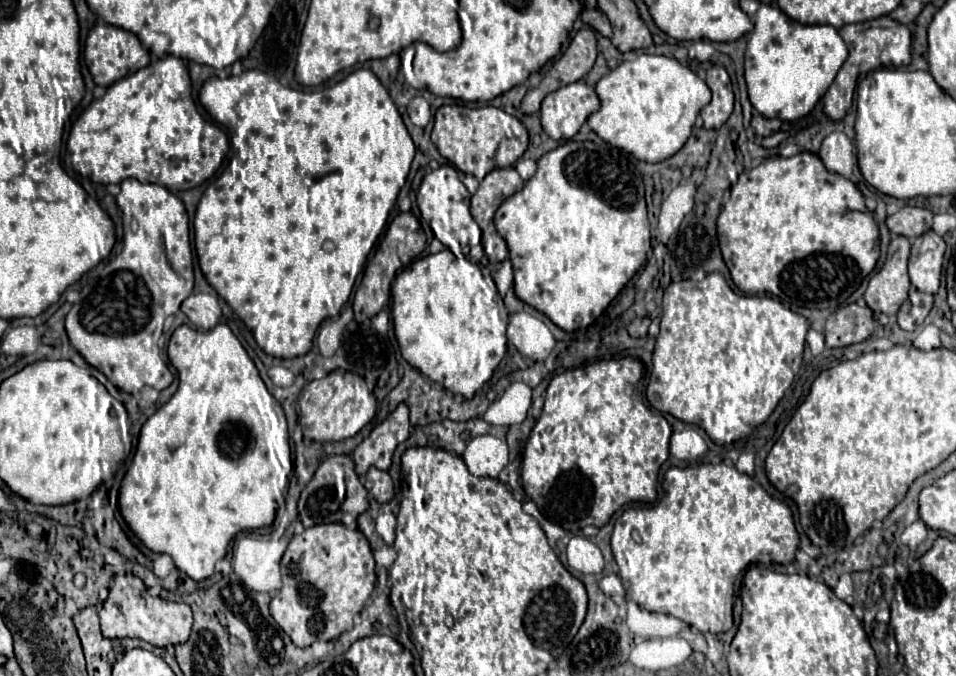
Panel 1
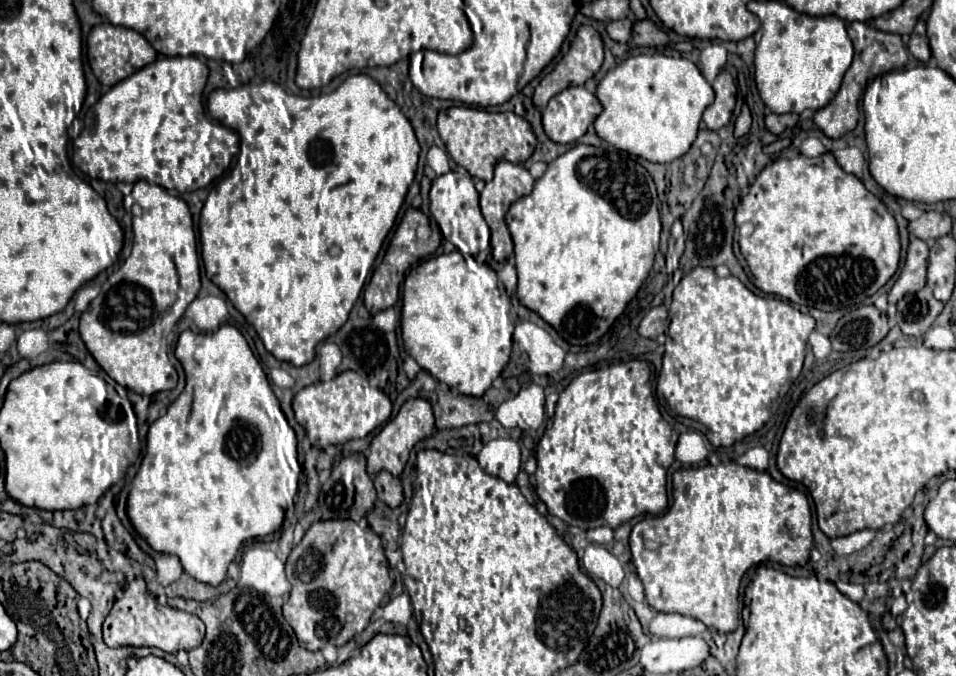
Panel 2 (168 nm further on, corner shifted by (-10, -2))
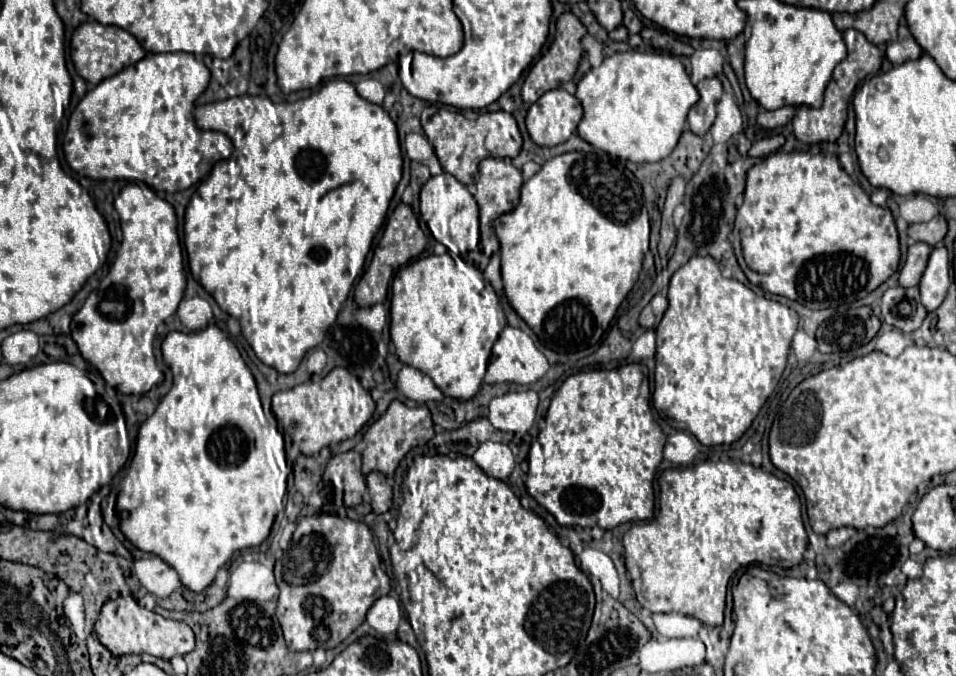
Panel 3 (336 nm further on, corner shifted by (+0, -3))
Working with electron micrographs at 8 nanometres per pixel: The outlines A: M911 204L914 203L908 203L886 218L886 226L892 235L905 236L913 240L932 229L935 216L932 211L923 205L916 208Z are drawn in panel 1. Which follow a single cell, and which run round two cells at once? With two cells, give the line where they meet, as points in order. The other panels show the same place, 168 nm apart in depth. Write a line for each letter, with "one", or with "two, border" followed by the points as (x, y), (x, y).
A: one

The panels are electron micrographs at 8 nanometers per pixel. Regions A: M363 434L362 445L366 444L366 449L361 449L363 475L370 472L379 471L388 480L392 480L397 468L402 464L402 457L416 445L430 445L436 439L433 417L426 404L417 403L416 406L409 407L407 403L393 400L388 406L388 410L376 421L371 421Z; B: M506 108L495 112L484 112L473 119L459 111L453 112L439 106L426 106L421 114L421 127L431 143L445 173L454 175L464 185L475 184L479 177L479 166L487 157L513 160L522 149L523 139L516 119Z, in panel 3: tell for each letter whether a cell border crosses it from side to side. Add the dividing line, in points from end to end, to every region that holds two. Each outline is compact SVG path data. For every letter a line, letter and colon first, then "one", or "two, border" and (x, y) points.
A: one
B: one

